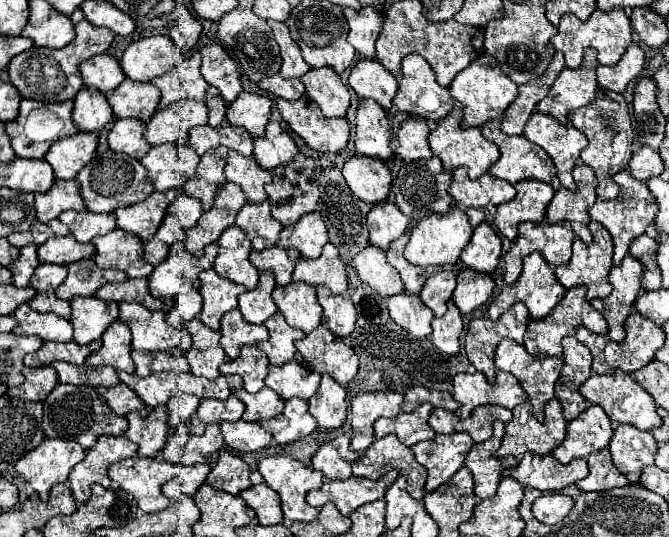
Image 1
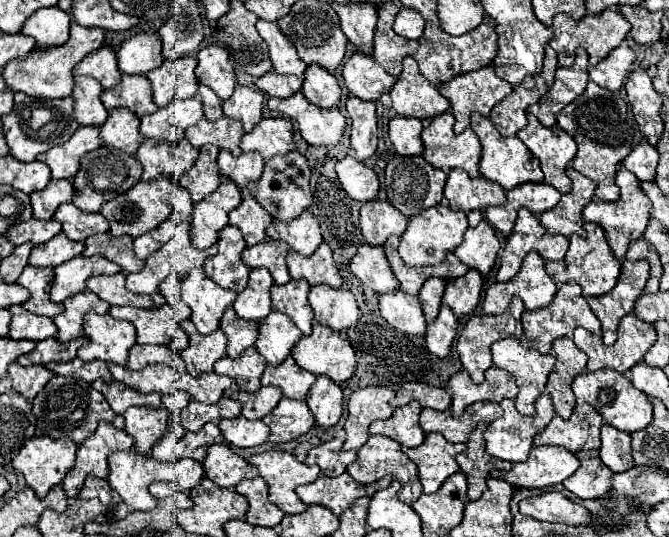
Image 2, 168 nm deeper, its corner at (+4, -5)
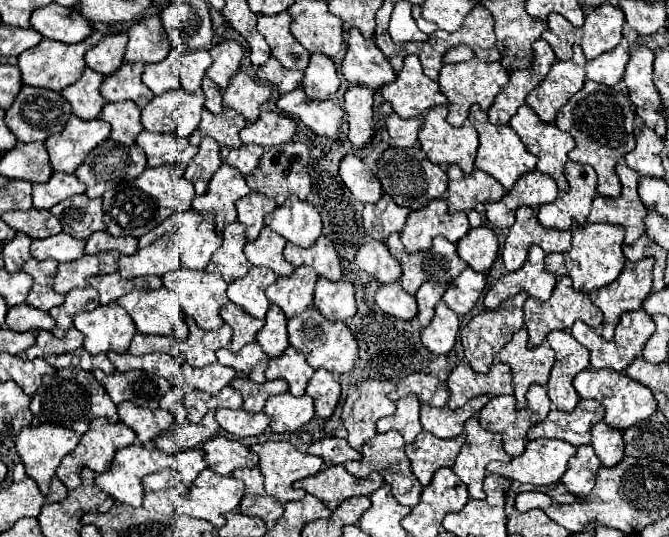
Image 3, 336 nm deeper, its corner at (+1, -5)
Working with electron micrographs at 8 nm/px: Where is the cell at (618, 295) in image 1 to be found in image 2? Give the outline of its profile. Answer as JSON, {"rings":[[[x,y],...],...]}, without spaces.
{"rings":[[[622,261],[622,271],[616,287],[602,297],[588,299],[590,309],[602,323],[602,339],[608,347],[616,343],[616,329],[620,319],[632,311],[634,301],[642,295],[648,281],[648,271],[650,265],[646,261]]]}

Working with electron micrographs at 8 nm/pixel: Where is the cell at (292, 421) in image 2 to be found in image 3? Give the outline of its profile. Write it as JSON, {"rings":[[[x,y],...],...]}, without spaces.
{"rings":[[[287,391],[269,397],[269,401],[263,407],[263,413],[271,419],[271,429],[275,433],[285,433],[285,431],[297,431],[299,427],[309,423],[315,415],[315,407],[309,395],[295,397]]]}

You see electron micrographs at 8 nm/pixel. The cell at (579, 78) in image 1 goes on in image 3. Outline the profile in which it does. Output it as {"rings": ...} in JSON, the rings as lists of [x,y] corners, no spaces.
{"rings":[[[573,45],[573,57],[569,61],[555,61],[547,77],[533,89],[525,103],[547,123],[555,121],[557,111],[575,95],[585,81],[585,55],[579,45]]]}

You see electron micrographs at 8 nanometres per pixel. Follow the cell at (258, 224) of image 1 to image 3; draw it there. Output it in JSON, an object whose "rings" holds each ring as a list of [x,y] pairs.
{"rings":[[[249,193],[243,199],[239,199],[235,205],[237,205],[237,221],[247,227],[249,241],[255,241],[255,237],[259,235],[265,213],[271,213],[277,207],[273,199],[261,197],[259,193]]]}

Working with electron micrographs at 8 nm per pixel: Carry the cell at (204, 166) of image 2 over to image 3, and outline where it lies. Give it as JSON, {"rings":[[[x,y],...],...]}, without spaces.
{"rings":[[[203,137],[197,155],[191,159],[191,163],[185,169],[185,177],[195,185],[195,193],[203,195],[207,191],[209,179],[219,169],[221,157],[219,157],[219,143],[211,137]]]}

